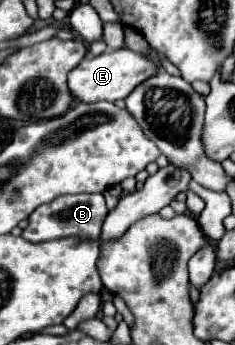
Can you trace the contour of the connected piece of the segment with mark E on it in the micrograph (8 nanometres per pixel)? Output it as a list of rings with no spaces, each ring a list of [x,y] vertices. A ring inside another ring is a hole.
[[[121,48],[121,50],[109,50],[103,52],[101,56],[85,56],[71,72],[69,72],[69,90],[73,94],[73,98],[81,104],[93,104],[99,100],[107,100],[107,102],[117,102],[127,98],[127,94],[131,94],[131,90],[147,80],[151,74],[157,74],[157,66],[153,62],[149,62],[147,58],[143,58],[143,54],[139,52],[131,52],[129,48]]]

